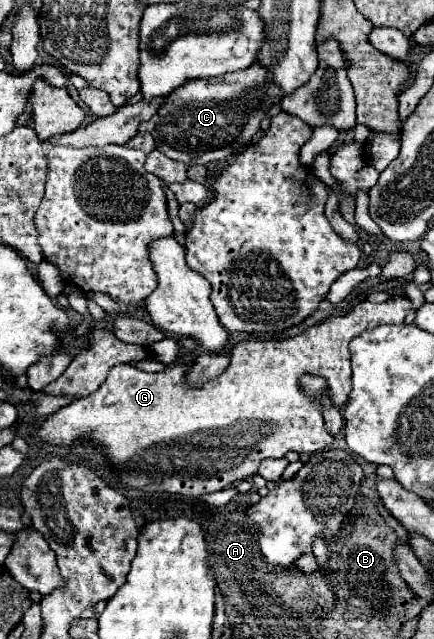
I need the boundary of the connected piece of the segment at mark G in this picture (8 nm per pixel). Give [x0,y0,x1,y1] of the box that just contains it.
[40,297,410,497]

